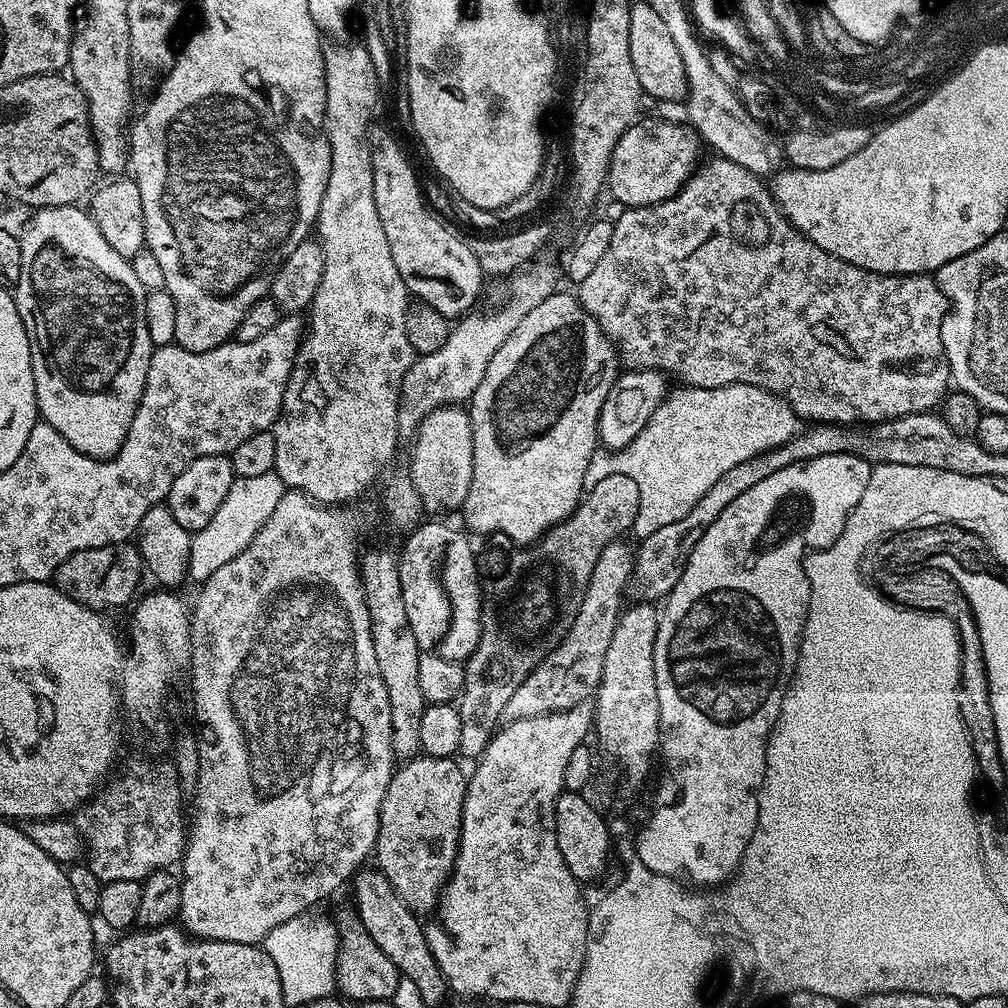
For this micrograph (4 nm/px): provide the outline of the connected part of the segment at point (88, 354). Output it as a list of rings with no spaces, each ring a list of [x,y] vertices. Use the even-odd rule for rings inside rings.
[[[76,204],[54,206],[53,208],[38,208],[25,226],[24,232],[19,233],[22,246],[22,274],[14,285],[14,299],[16,309],[24,323],[26,334],[30,338],[30,354],[32,355],[32,369],[34,370],[34,386],[36,387],[36,406],[43,423],[54,426],[76,452],[93,456],[96,460],[106,460],[116,455],[122,446],[126,434],[130,430],[130,422],[134,422],[134,414],[140,405],[142,390],[146,386],[146,374],[150,370],[150,358],[154,351],[150,330],[147,329],[146,304],[148,292],[132,269],[132,261],[118,254],[113,246],[102,236],[101,230],[92,220],[85,209]]]

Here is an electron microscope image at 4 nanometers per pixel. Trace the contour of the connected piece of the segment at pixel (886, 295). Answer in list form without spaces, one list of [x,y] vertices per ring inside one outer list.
[[[716,158],[713,164],[705,163],[688,180],[688,183],[680,189],[676,196],[672,196],[668,200],[664,200],[660,204],[651,204],[645,208],[629,208],[621,211],[620,217],[615,217],[612,225],[612,237],[610,238],[610,250],[606,250],[606,255],[600,259],[598,266],[594,266],[593,272],[588,275],[578,286],[578,299],[580,305],[593,317],[612,343],[616,345],[618,360],[625,369],[639,370],[642,368],[655,368],[658,372],[663,372],[669,377],[677,376],[680,380],[685,380],[685,385],[691,386],[696,390],[707,390],[710,388],[721,388],[722,386],[730,386],[731,384],[749,384],[750,386],[758,386],[764,388],[768,392],[781,396],[793,410],[797,416],[804,422],[819,422],[822,424],[831,424],[833,426],[860,426],[863,420],[867,422],[879,422],[882,420],[893,420],[899,416],[906,414],[914,414],[915,412],[927,412],[935,409],[937,405],[945,399],[946,393],[950,388],[950,373],[948,371],[948,359],[944,353],[942,346],[942,322],[944,321],[944,313],[946,311],[946,301],[944,295],[940,293],[940,287],[937,286],[935,279],[931,275],[923,276],[887,276],[886,274],[878,274],[870,270],[862,270],[858,266],[854,266],[850,262],[846,262],[842,258],[838,258],[834,254],[830,254],[826,250],[822,250],[822,246],[818,246],[814,242],[810,242],[807,236],[803,236],[796,227],[784,216],[784,212],[776,205],[776,201],[770,191],[769,185],[765,183],[761,177],[756,176],[750,170],[746,170],[742,166],[738,166],[734,162],[723,158]]]

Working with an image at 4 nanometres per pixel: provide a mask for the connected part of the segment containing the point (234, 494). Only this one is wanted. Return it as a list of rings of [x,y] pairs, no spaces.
[[[274,470],[258,474],[254,478],[236,476],[230,486],[230,494],[226,494],[226,498],[222,498],[222,506],[214,510],[214,518],[210,518],[210,522],[206,522],[202,530],[192,533],[188,576],[196,579],[196,582],[203,582],[206,578],[210,578],[210,574],[214,574],[214,570],[218,570],[218,566],[242,554],[242,550],[250,546],[254,534],[258,534],[266,518],[274,514],[274,506],[282,502],[285,491],[282,478]]]

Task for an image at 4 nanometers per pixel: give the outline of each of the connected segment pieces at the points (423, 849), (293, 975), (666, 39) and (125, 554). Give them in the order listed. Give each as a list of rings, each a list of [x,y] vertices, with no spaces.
[[[417,754],[393,771],[380,807],[378,838],[374,849],[379,871],[417,914],[440,903],[444,886],[460,849],[460,823],[468,782],[466,772],[446,756]]]
[[[309,910],[290,918],[290,922],[282,922],[282,926],[274,926],[274,930],[266,934],[262,947],[270,954],[274,966],[278,966],[285,1005],[301,1006],[337,991],[336,952],[340,948],[340,932],[335,922],[320,910]]]
[[[646,2],[633,3],[630,14],[630,60],[634,62],[634,74],[638,74],[641,93],[656,100],[680,100],[687,97],[688,79],[684,76],[682,54],[668,33],[666,22]]]
[[[132,542],[78,550],[58,566],[54,583],[67,596],[74,598],[74,602],[85,604],[87,608],[120,608],[123,604],[131,605],[137,595],[136,587],[139,586],[140,575],[144,572],[143,559],[145,557],[139,547]]]

